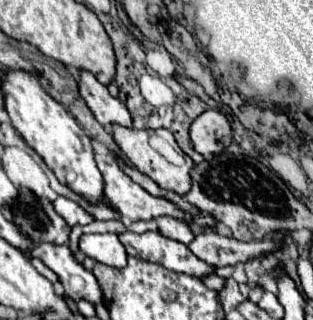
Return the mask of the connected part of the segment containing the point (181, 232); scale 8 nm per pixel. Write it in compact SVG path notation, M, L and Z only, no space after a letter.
M161 216L159 220L149 220L149 222L135 222L135 224L131 224L131 230L133 232L153 230L153 232L163 234L165 238L171 238L171 240L177 240L183 244L189 244L195 238L191 228L187 228L187 224L183 224L183 220L171 220L171 216Z

